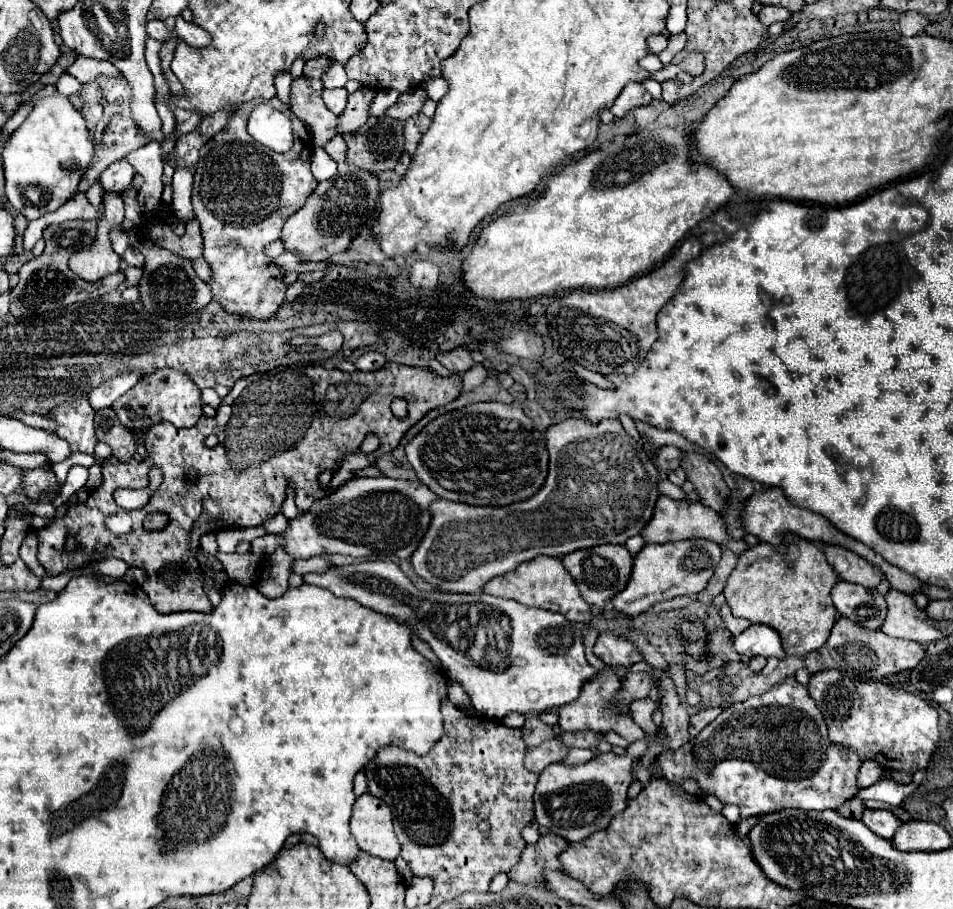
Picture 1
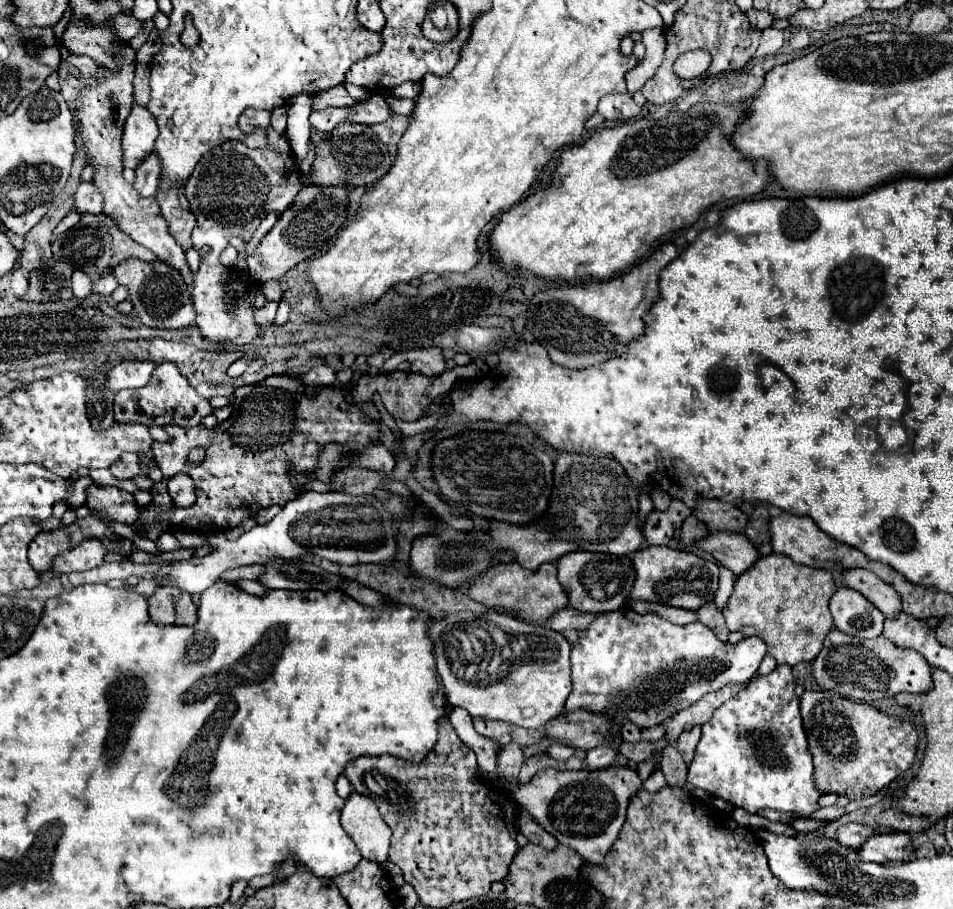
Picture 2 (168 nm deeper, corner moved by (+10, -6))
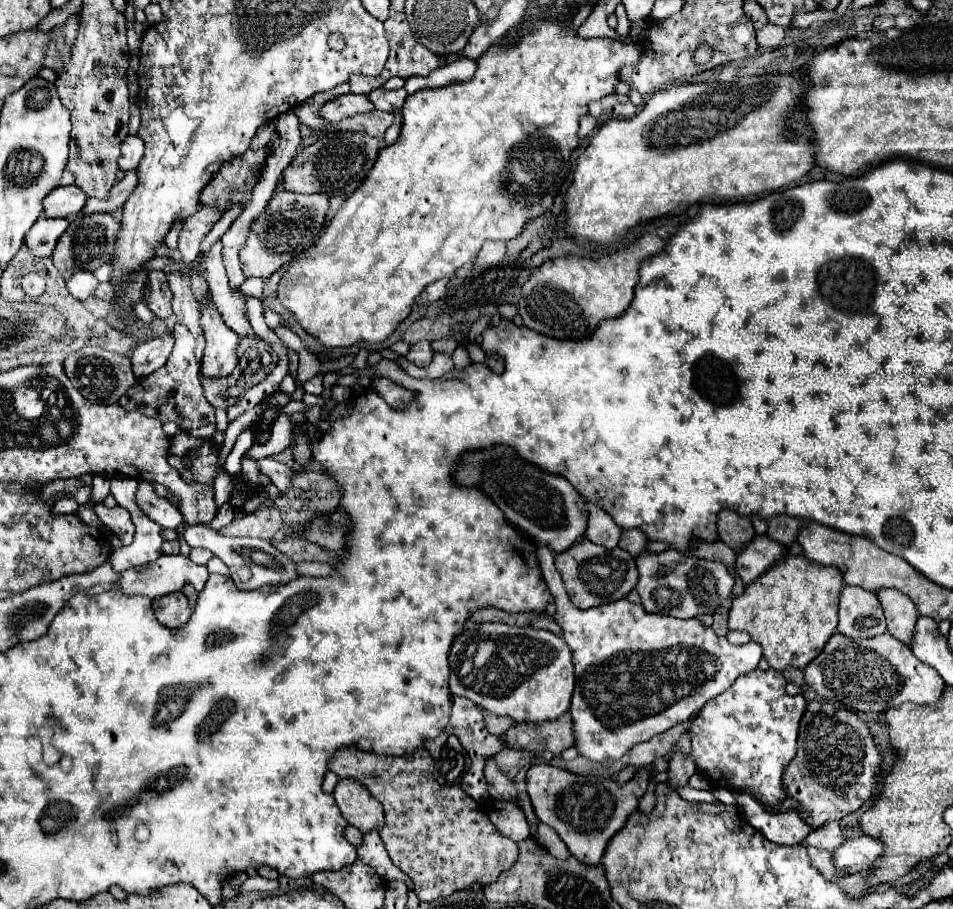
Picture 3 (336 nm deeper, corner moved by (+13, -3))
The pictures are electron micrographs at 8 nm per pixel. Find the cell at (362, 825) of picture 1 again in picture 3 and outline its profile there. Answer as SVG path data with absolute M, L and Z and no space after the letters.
M340 779L332 795L342 811L342 817L360 833L382 829L384 809L362 783L354 779Z

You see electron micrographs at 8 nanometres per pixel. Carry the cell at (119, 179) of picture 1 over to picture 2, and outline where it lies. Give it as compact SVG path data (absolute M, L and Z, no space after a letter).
M81 182L75 192L75 208L85 214L97 214L103 210L103 194L95 186L95 182Z

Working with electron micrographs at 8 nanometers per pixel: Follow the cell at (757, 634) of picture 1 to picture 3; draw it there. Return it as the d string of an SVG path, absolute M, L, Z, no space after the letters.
M538 545L538 559L546 585L554 595L554 619L560 627L564 627L562 633L568 647L572 649L576 675L576 689L570 705L574 723L574 747L580 755L592 761L620 759L636 743L650 741L652 737L666 733L678 723L690 721L706 705L706 701L730 689L740 675L754 671L762 659L762 647L754 641L746 645L732 645L726 637L718 637L712 627L704 627L698 619L650 615L628 599L596 605L590 609L578 609L562 587L562 577L554 567L554 553L548 547Z

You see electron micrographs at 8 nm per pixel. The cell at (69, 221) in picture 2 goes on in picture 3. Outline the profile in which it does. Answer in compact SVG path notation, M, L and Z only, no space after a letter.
M38 217L38 221L34 223L34 227L30 227L30 231L24 237L24 245L28 247L28 251L34 257L46 257L52 255L58 237L66 231L68 227L68 219L46 219L46 217Z

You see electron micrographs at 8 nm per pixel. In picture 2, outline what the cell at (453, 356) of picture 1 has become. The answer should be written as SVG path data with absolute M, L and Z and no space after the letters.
M413 348L395 352L388 358L382 368L383 372L394 372L400 363L411 362L413 372L437 376L445 372L445 358L439 348Z

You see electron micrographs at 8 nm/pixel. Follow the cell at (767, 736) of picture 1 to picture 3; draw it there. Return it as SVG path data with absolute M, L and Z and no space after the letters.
M756 669L736 679L728 691L700 709L690 725L690 757L712 785L746 791L766 805L778 805L786 799L782 773L796 755L798 725L806 711L806 699L802 695L790 697L784 685L782 673Z

